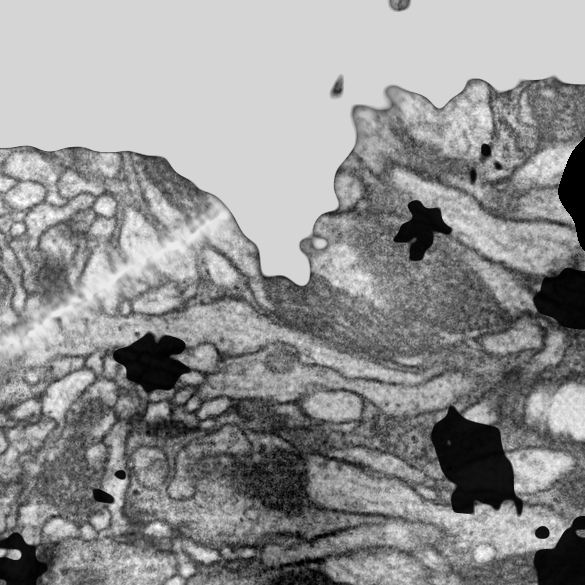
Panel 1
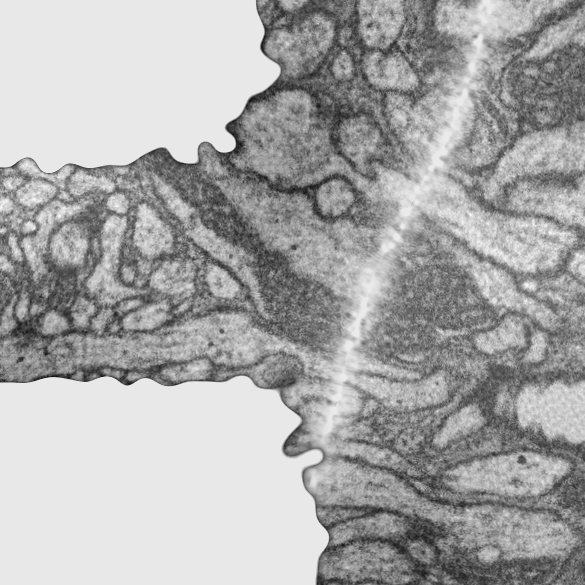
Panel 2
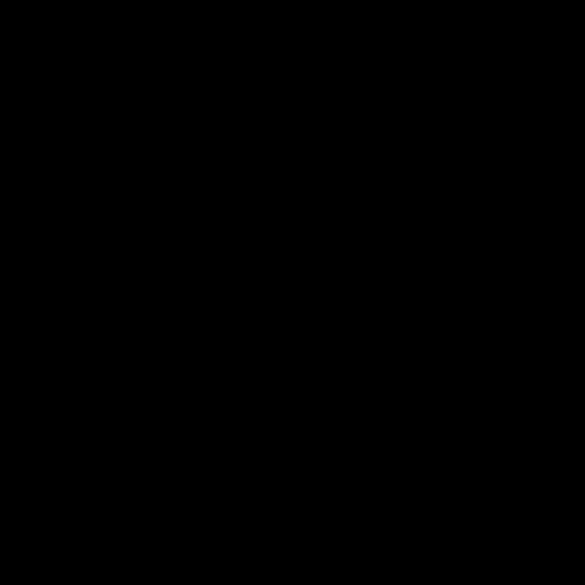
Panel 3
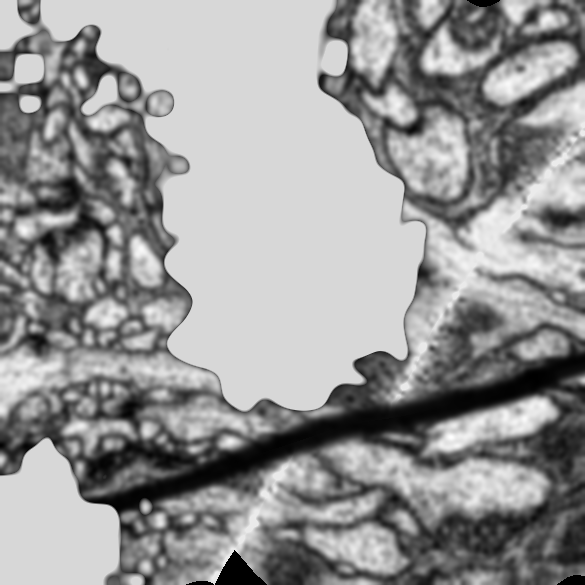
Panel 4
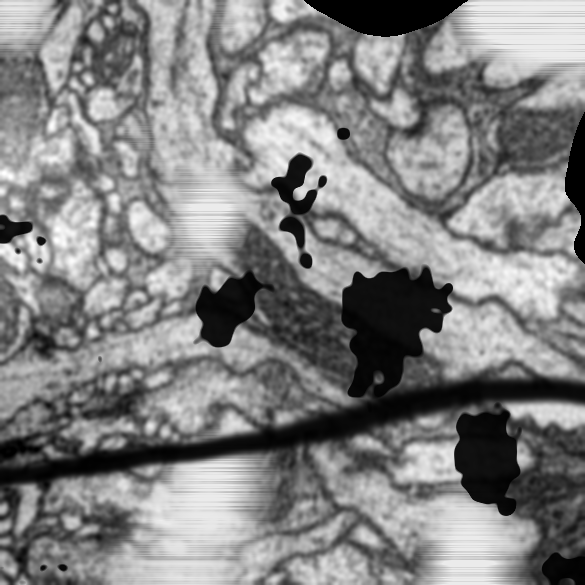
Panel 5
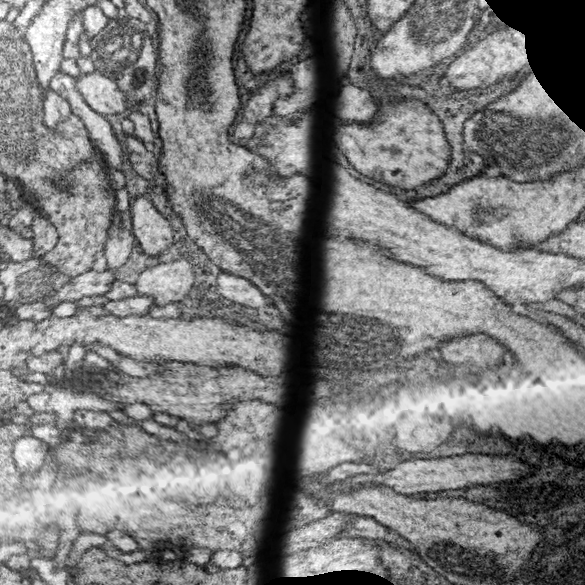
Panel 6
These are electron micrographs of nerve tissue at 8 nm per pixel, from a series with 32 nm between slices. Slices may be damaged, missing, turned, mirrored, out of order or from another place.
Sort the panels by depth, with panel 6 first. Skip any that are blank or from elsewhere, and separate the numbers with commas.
6, 5, 4, 2, 1

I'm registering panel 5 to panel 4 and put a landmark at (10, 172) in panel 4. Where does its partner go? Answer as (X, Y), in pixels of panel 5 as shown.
(11, 153)

